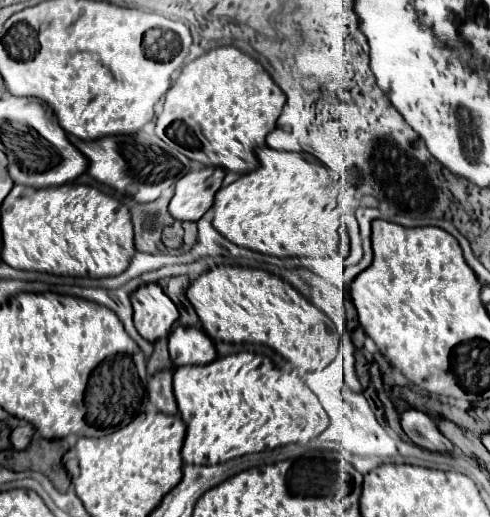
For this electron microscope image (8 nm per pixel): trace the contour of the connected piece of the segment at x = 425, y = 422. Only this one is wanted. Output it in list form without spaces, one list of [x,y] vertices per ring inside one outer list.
[[[407,410],[401,414],[403,432],[415,442],[417,446],[433,452],[453,452],[453,444],[437,430],[437,426],[419,410]]]

